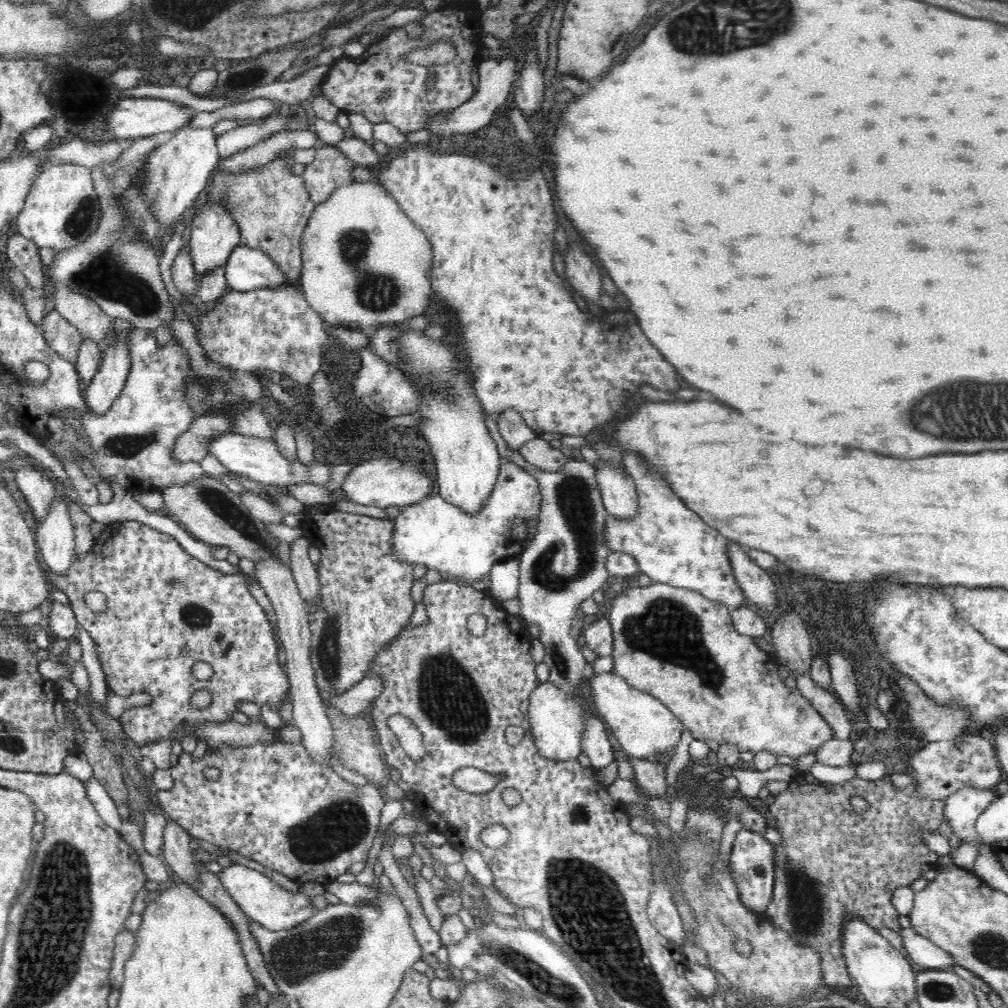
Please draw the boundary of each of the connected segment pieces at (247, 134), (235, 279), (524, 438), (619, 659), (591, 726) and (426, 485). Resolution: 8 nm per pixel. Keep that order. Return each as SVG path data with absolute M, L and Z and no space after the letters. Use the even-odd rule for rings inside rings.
M283 112L272 118L268 116L262 122L252 121L247 125L241 123L234 130L219 134L216 138L216 148L221 158L225 159L242 152L244 148L250 148L266 140L272 134L284 131L288 124L290 124L290 119L286 119Z
M242 244L230 252L225 277L230 290L240 292L258 288L288 288L295 284L268 253Z
M504 409L501 413L494 414L494 419L502 439L512 451L519 451L526 442L538 437L538 432L528 427L516 409Z
M656 581L650 586L628 587L612 602L612 608L610 608L610 614L607 617L613 632L613 650L610 655L613 658L614 667L611 671L615 672L616 675L623 676L628 683L632 684L632 687L655 696L660 702L663 702L680 719L683 727L687 728L696 740L705 741L708 739L715 740L719 744L734 744L738 746L740 752L751 750L753 753L757 753L768 750L775 755L799 757L815 752L816 748L820 748L822 744L828 743L828 740L834 739L835 732L832 731L832 726L828 724L824 716L820 715L818 709L814 708L812 703L806 700L802 694L798 694L796 690L790 690L790 688L784 686L782 678L778 676L778 662L774 661L772 666L766 666L770 662L770 656L766 654L766 651L760 649L754 643L753 637L736 631L735 625L732 624L731 611L720 601L710 600L699 592L676 588Z
M586 712L586 730L581 734L581 752L591 760L595 770L606 768L614 762L614 747L608 739L605 722Z
M380 458L367 460L355 466L346 476L341 489L348 500L358 504L383 509L390 506L408 507L410 504L419 504L422 500L428 499L432 494L432 480L422 470L422 466L410 460Z

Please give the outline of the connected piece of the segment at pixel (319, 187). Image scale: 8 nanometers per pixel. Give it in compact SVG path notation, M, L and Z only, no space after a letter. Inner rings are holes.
M320 144L315 150L314 160L303 172L309 199L323 204L338 188L356 183L352 176L355 162L348 159L344 152L328 144Z

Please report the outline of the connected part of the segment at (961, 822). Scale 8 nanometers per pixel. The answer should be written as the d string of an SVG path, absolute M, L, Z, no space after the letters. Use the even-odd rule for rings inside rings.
M967 786L947 798L945 818L948 819L948 824L960 843L977 844L980 852L980 848L985 844L982 843L976 831L976 822L980 814L983 814L989 804L998 797L1000 796L995 787L979 790Z

